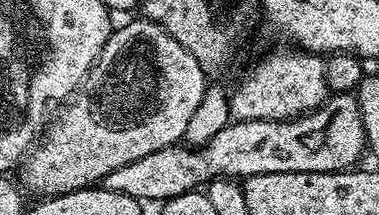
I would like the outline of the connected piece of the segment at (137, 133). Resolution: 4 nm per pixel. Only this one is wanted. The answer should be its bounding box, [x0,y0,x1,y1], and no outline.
[22,17,209,197]

